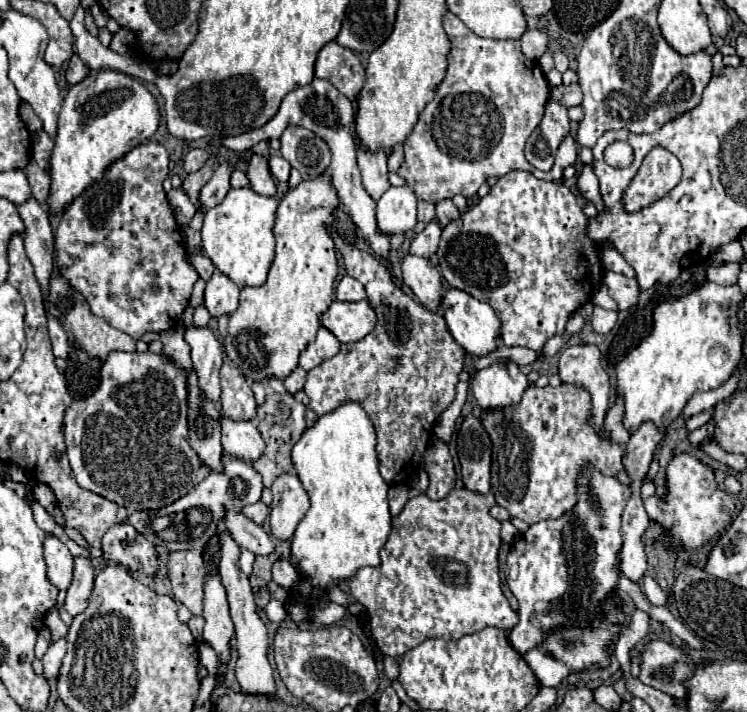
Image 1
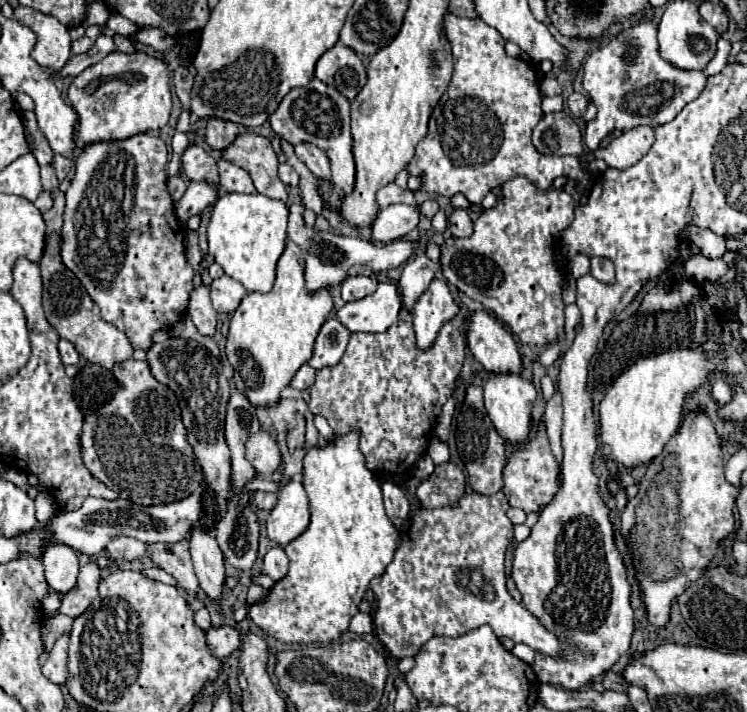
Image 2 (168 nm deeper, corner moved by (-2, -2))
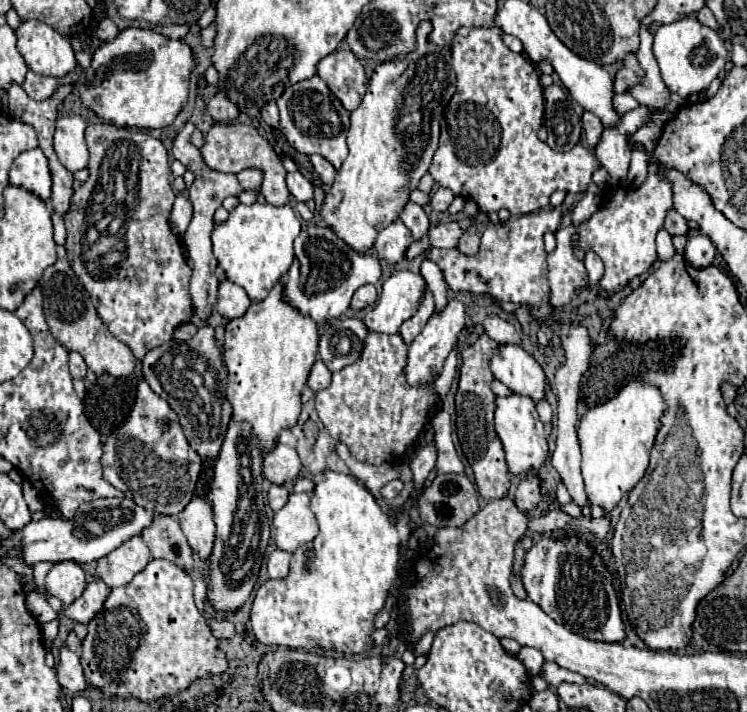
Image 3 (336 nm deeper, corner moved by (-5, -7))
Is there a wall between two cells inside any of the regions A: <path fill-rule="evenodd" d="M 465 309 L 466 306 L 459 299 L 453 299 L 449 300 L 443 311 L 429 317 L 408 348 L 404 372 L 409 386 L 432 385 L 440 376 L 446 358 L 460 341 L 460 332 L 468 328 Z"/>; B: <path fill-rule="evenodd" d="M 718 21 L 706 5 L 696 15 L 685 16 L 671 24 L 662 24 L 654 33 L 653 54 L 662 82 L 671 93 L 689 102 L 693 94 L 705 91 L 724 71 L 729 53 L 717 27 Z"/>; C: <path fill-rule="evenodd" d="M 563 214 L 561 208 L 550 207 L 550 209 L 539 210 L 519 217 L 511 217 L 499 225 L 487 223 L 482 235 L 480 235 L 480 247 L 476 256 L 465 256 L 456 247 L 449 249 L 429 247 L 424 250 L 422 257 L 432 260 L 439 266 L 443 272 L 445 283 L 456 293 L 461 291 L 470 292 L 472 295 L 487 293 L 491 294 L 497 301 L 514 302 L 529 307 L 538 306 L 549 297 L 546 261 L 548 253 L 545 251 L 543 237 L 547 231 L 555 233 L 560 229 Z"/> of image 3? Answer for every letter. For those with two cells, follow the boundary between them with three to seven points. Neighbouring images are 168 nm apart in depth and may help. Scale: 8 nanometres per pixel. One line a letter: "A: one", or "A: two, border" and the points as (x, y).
A: one
B: two, border (696, 16), (701, 23), (717, 31)
C: one

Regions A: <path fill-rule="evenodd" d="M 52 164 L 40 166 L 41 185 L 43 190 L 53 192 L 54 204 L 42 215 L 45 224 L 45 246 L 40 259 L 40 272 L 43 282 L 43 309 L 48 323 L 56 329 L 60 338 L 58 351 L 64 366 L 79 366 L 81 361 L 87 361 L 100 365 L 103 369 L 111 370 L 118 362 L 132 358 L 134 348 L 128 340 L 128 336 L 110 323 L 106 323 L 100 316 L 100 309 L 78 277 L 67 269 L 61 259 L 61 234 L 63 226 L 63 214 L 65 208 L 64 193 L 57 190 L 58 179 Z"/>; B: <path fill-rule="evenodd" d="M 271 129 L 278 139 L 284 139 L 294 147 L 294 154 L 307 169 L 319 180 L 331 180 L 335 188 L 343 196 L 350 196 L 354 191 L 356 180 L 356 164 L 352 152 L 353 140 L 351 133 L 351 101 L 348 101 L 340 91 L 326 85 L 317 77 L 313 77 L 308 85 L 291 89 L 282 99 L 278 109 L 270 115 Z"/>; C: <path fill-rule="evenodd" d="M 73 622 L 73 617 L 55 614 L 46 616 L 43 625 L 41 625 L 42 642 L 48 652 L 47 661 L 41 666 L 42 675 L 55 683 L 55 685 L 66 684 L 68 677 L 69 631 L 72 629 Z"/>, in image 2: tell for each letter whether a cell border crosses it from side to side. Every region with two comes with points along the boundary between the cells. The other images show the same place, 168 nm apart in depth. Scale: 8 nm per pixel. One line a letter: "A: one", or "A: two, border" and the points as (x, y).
A: two, border (60, 338), (65, 338), (82, 359)
B: two, border (293, 146), (297, 142), (302, 141), (317, 145), (327, 156), (331, 179)
C: two, border (68, 634), (62, 634), (53, 643), (48, 652)

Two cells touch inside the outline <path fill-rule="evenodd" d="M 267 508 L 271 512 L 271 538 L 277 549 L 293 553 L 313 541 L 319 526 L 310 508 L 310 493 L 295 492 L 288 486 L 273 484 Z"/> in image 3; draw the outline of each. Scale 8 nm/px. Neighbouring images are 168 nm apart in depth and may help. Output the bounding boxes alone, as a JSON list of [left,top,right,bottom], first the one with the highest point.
[[265,484,292,514],[271,491,319,553]]

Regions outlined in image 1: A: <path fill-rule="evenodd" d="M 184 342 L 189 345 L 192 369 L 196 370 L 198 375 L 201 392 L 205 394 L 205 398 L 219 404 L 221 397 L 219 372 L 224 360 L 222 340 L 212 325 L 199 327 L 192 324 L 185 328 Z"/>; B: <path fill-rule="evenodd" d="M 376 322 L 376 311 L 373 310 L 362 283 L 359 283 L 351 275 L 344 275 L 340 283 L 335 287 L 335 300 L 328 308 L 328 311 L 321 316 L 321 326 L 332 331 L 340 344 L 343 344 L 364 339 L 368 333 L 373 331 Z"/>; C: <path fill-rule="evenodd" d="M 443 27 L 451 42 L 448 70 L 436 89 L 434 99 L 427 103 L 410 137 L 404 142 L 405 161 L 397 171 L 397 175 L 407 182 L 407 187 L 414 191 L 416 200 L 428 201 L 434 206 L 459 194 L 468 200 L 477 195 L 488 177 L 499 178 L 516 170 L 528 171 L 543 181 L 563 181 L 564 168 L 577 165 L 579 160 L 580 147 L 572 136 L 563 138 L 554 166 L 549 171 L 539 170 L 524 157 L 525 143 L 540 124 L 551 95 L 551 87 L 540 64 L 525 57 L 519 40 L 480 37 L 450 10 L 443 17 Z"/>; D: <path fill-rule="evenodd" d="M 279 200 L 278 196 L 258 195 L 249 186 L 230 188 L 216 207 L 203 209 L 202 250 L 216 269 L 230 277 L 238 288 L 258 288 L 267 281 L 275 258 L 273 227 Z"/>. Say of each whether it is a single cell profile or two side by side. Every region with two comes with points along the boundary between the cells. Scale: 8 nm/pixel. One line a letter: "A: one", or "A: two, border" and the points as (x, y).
A: one
B: two, border (366, 298), (354, 301), (335, 300)
C: one
D: one

